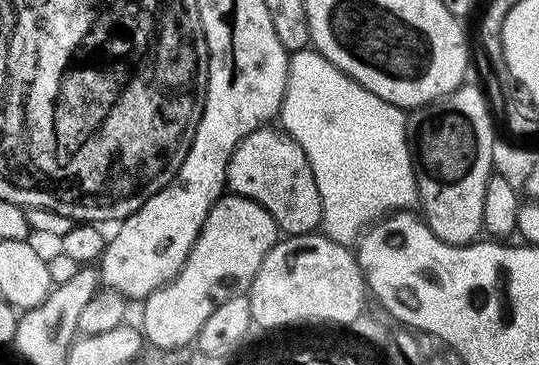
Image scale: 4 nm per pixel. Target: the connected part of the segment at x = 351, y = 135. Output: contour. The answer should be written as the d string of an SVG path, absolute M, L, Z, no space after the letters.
M314 50L290 53L287 89L278 119L283 131L299 143L301 150L305 150L305 158L309 158L313 178L321 194L321 228L333 242L354 245L372 224L396 212L416 207L419 187L415 184L415 166L411 159L411 148L407 144L407 116L404 109L365 90L365 86L349 78L321 53Z

